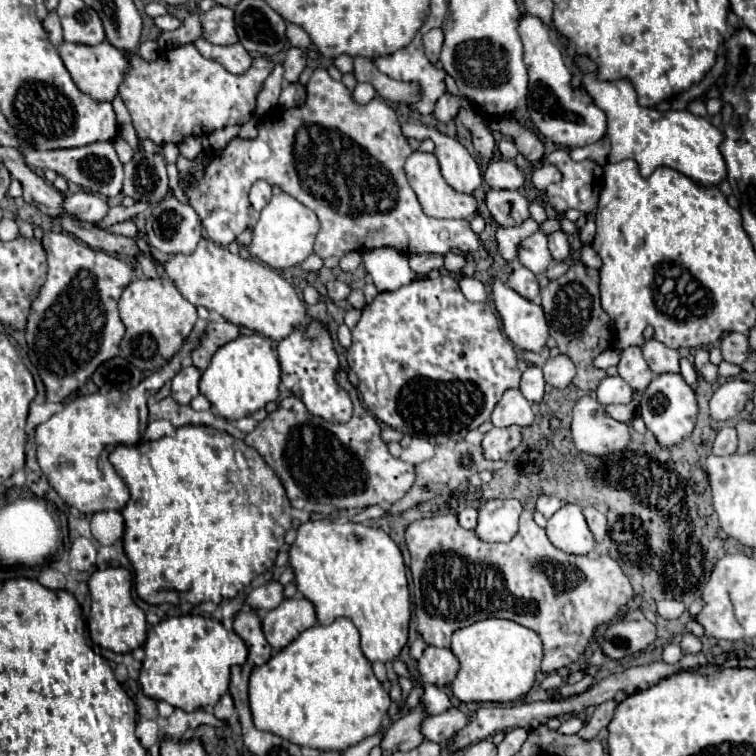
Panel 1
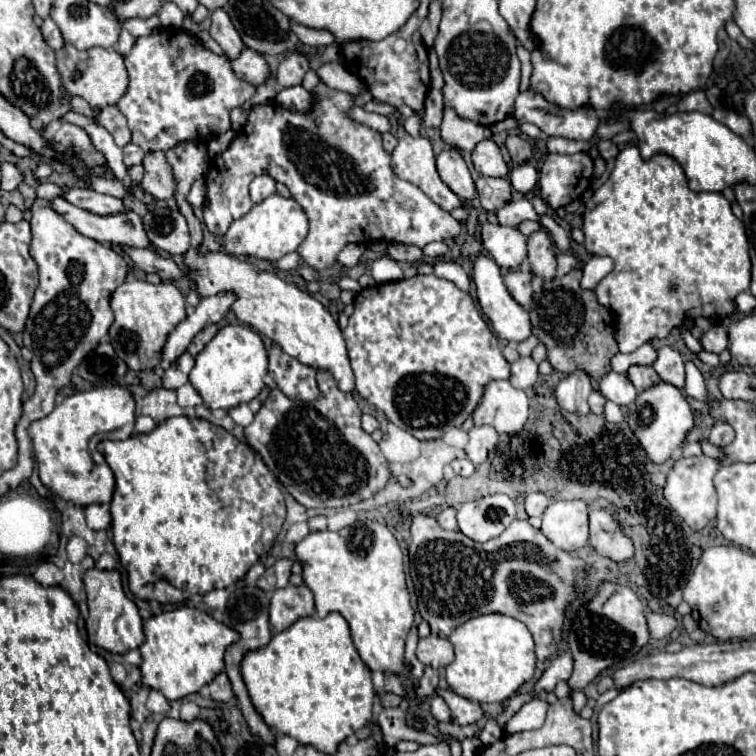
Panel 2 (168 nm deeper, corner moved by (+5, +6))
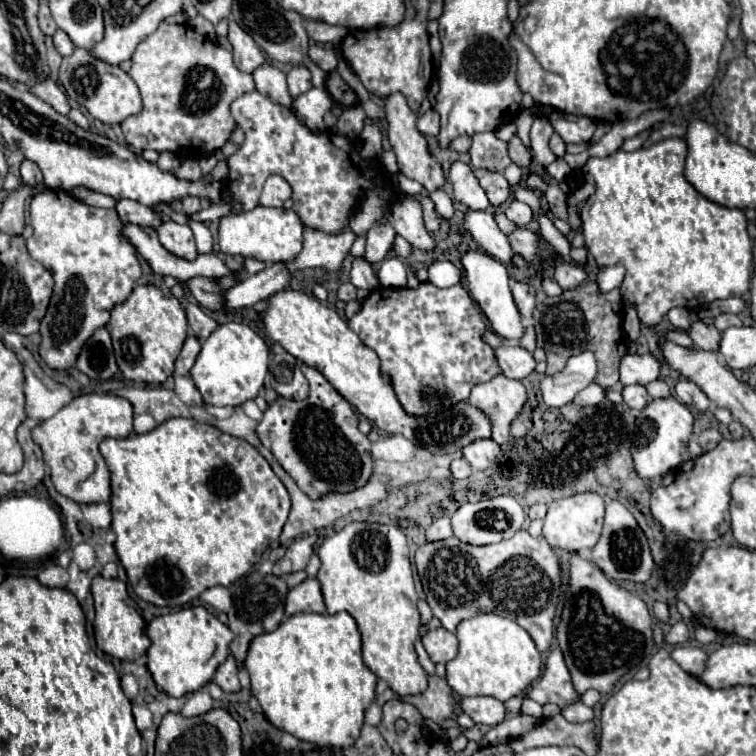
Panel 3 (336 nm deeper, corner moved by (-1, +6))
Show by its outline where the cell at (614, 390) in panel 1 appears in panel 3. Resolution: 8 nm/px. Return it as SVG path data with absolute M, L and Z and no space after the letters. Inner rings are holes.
M639 384L625 386L623 388L623 400L625 400L625 404L629 408L635 408L635 410L643 410L651 402L645 386L639 386Z

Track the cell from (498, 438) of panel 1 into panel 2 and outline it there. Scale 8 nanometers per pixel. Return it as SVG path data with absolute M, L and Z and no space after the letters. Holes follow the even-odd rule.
M475 426L469 430L469 444L465 446L465 452L473 464L481 464L487 460L489 452L497 446L499 434L495 428L489 426Z

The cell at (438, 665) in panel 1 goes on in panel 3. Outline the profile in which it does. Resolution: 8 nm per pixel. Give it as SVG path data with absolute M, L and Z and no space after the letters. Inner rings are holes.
M443 626L437 630L429 630L423 636L423 646L429 654L429 658L437 664L437 662L449 662L457 656L457 648L459 648L459 640L455 636L455 632L445 630Z

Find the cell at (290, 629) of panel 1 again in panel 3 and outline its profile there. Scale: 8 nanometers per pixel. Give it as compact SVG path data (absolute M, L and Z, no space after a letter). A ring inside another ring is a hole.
M307 578L299 586L291 588L285 602L285 616L297 614L297 612L317 612L325 614L323 594L317 578Z

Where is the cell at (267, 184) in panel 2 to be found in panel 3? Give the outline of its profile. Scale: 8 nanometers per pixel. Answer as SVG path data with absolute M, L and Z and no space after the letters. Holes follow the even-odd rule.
M269 176L263 192L261 192L261 200L259 206L273 206L273 208L283 208L283 202L291 198L291 186L287 184L285 178L281 176Z

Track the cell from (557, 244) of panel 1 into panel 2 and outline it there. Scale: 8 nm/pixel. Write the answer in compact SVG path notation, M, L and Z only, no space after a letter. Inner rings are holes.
M539 230L529 236L529 264L535 276L551 280L557 270L555 244L545 230Z

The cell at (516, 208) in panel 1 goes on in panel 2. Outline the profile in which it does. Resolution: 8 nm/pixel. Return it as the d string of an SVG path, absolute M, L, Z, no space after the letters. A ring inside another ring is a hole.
M481 176L475 180L475 186L477 186L481 206L487 212L501 210L513 196L511 194L513 188L511 188L509 178L485 178L485 176Z

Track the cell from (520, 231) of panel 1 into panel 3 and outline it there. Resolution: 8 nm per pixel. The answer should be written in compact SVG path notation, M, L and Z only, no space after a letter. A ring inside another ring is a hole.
M513 200L507 208L505 208L505 216L509 220L513 220L518 227L525 226L532 221L533 211L525 203L519 200Z

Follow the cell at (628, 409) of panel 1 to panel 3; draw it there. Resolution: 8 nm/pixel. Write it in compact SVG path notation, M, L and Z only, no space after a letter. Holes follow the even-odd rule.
M593 382L593 384L589 384L583 392L579 392L579 394L575 396L573 404L579 404L579 406L595 406L595 404L599 404L599 402L603 400L603 396L605 396L603 388Z

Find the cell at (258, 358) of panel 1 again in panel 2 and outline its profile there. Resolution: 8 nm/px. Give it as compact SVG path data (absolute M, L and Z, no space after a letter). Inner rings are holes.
M229 324L215 334L215 338L203 348L203 352L199 352L199 356L195 358L195 366L189 374L189 382L211 410L229 410L259 396L265 386L263 376L267 374L267 364L267 350L261 336L249 326Z

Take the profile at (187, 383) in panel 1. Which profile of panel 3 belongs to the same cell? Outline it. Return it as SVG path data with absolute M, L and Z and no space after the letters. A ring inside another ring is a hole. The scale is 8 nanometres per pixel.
M189 336L183 344L183 350L181 350L177 362L175 362L175 374L189 374L199 350L201 350L201 342L197 340L197 336Z

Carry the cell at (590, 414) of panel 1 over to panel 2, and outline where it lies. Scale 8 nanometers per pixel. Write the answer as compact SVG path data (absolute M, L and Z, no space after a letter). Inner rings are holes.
M575 370L573 374L569 374L559 382L559 386L555 388L555 398L563 410L583 416L583 414L589 414L587 398L591 390L593 388L591 388L589 376L581 370Z

